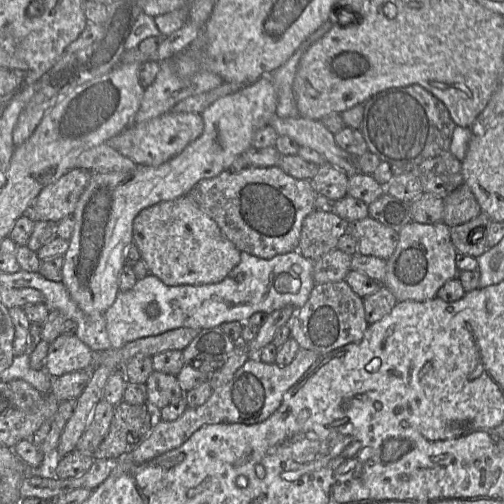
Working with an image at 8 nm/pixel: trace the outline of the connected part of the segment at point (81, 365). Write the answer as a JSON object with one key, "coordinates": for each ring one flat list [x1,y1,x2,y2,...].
{"coordinates":[[60,334,49,345,44,369,51,377,90,370,94,352,76,334]]}

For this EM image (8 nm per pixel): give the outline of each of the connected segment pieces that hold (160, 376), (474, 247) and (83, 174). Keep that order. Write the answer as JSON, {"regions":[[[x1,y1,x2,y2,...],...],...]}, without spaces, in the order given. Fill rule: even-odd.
{"regions":[[[154,370,145,384,147,388,147,404,154,411,159,411,184,396,175,375]],[[481,212,469,222,450,228,452,243,457,253,481,256,487,249,487,232,491,220]],[[79,167,71,169,56,182,43,188,24,215,28,215,33,222,53,223,73,215,91,176,91,172]]]}

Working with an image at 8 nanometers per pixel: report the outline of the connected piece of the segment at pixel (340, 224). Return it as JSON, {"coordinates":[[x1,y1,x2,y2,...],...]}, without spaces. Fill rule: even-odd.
{"coordinates":[[315,209,303,221,298,251,315,261,334,249,339,239,349,231,347,221,335,212]]}

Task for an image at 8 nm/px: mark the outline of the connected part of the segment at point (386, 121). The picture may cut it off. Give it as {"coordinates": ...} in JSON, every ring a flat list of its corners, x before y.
{"coordinates":[[413,84,383,90,363,103,364,114,359,128,372,152,381,161,397,166,419,166,424,160,448,152,456,124,446,106,422,86]]}

